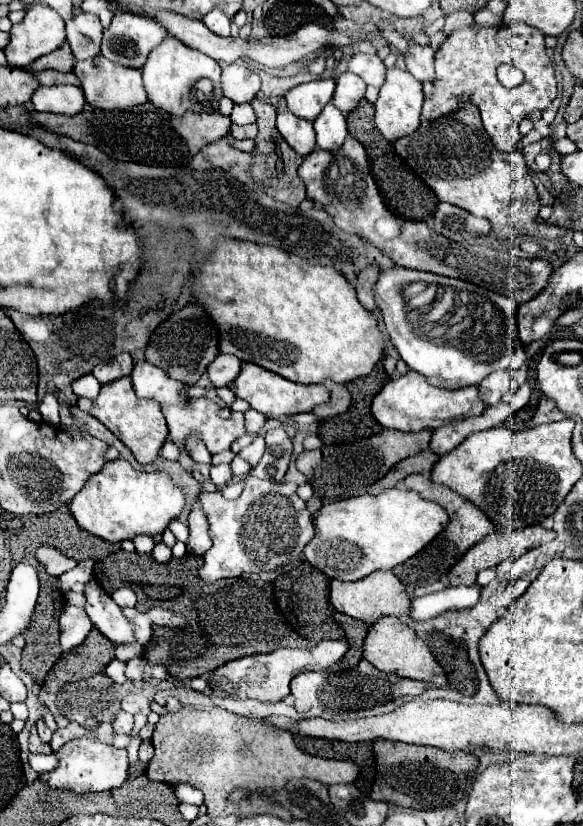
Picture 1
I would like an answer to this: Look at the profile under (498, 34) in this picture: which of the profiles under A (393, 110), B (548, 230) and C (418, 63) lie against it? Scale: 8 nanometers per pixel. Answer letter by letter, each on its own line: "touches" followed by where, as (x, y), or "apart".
A: touches (421, 109)
B: touches (486, 131)
C: touches (434, 67)

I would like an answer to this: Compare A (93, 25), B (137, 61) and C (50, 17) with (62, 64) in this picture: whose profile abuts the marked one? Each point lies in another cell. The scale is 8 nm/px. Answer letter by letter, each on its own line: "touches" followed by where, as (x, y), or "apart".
A: touches (71, 50)
B: apart
C: touches (44, 55)

